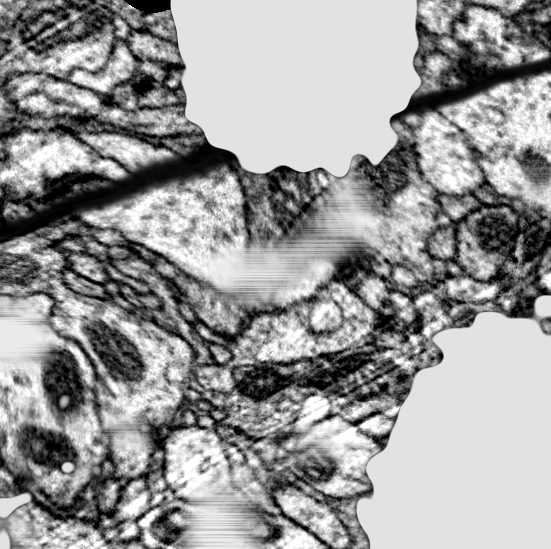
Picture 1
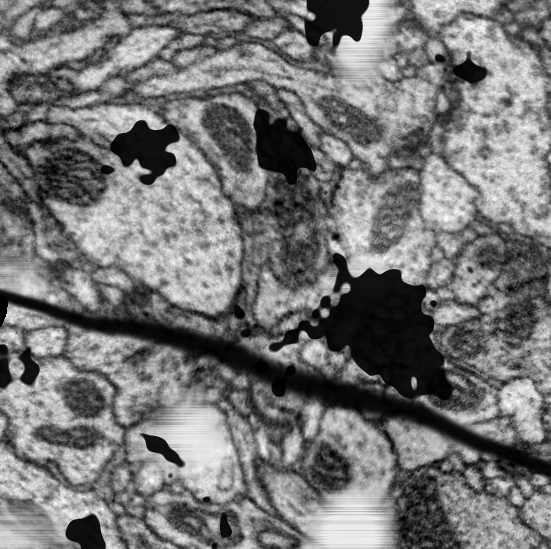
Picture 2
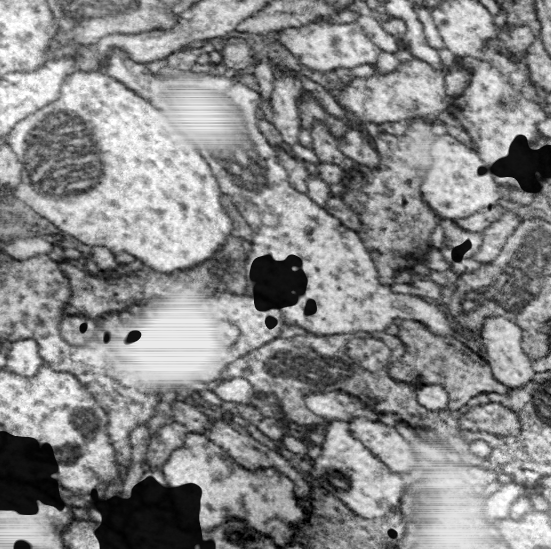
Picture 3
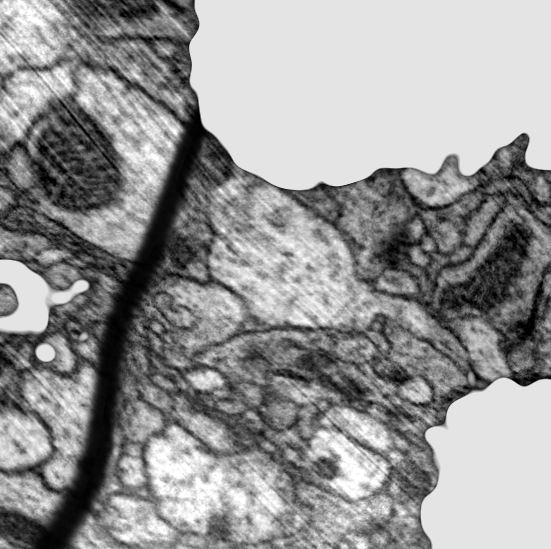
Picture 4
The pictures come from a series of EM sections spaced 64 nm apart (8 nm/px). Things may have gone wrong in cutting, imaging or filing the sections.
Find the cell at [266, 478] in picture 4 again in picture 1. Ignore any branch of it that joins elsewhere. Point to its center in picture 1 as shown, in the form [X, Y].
[194, 463]

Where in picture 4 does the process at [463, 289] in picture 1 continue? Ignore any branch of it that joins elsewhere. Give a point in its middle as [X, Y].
[395, 282]

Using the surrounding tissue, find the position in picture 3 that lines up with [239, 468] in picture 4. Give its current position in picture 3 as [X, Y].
[257, 474]

